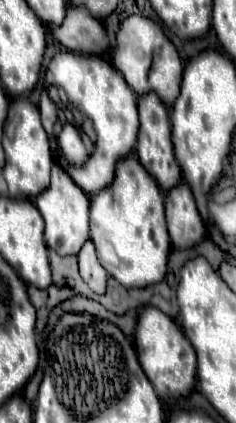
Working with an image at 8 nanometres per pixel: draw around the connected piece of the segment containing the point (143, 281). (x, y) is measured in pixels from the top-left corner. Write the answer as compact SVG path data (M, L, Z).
M130 154L128 158L120 158L116 182L90 194L90 230L100 264L122 286L144 288L164 278L172 248L164 218L164 196L156 180L136 162L136 156Z

